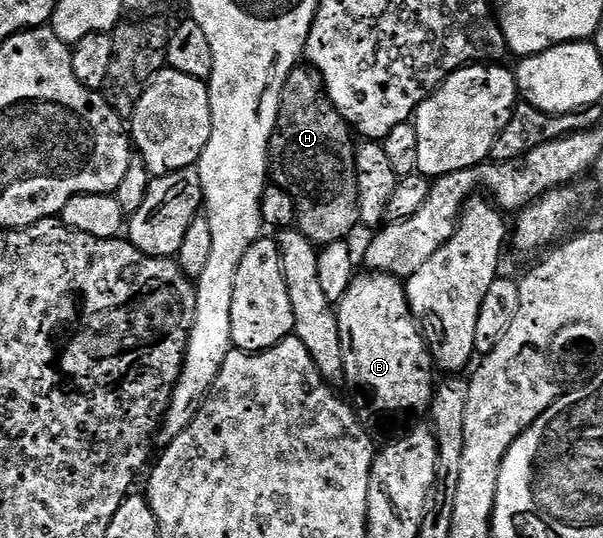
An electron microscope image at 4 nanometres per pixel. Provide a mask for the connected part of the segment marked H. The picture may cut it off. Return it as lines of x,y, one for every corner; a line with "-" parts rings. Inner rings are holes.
306,64
295,66
280,96
278,119
270,141
268,178
292,196
296,204
296,229
319,248
349,239
354,226
359,225
355,149
352,127
326,95
320,72

